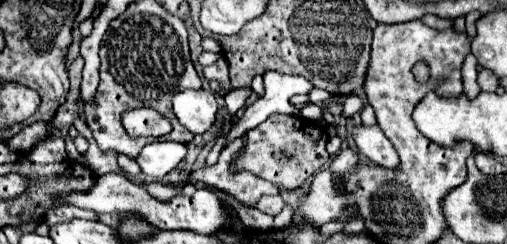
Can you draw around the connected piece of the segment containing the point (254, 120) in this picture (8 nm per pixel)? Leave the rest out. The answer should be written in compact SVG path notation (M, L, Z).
M274 70L266 72L264 74L264 96L258 102L250 104L250 108L240 118L240 122L230 130L226 142L232 142L234 138L244 136L250 128L256 128L270 114L302 116L300 110L290 104L290 98L294 94L306 94L310 88L314 86L302 76L278 74Z

